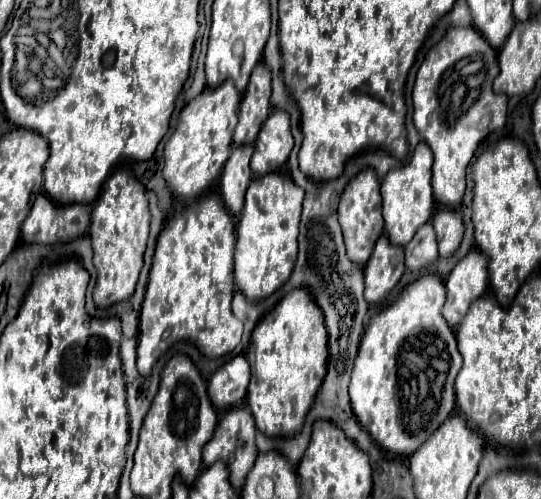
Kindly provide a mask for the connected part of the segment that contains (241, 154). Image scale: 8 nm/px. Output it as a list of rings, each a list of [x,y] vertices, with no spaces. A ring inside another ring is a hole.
[[[234,144],[232,154],[228,162],[224,164],[224,170],[220,176],[222,200],[232,214],[240,214],[242,204],[244,204],[244,194],[252,178],[250,156],[252,156],[252,146]]]

